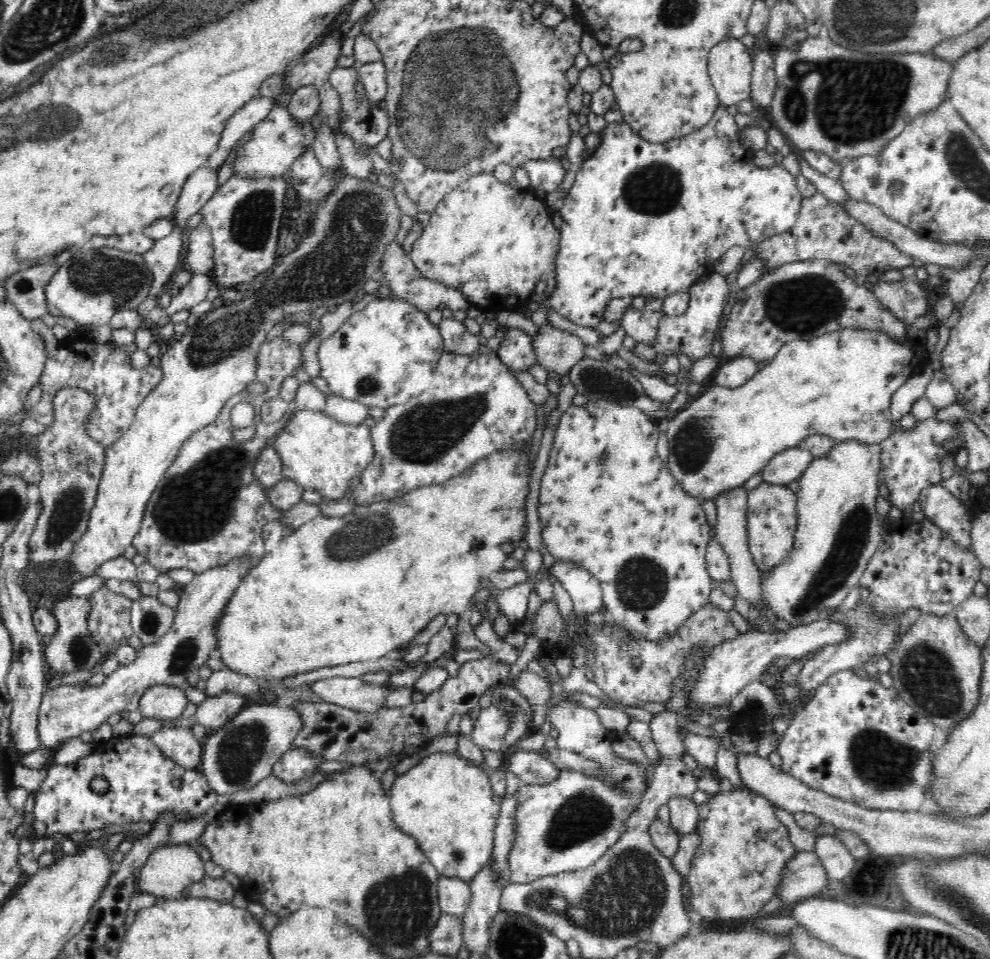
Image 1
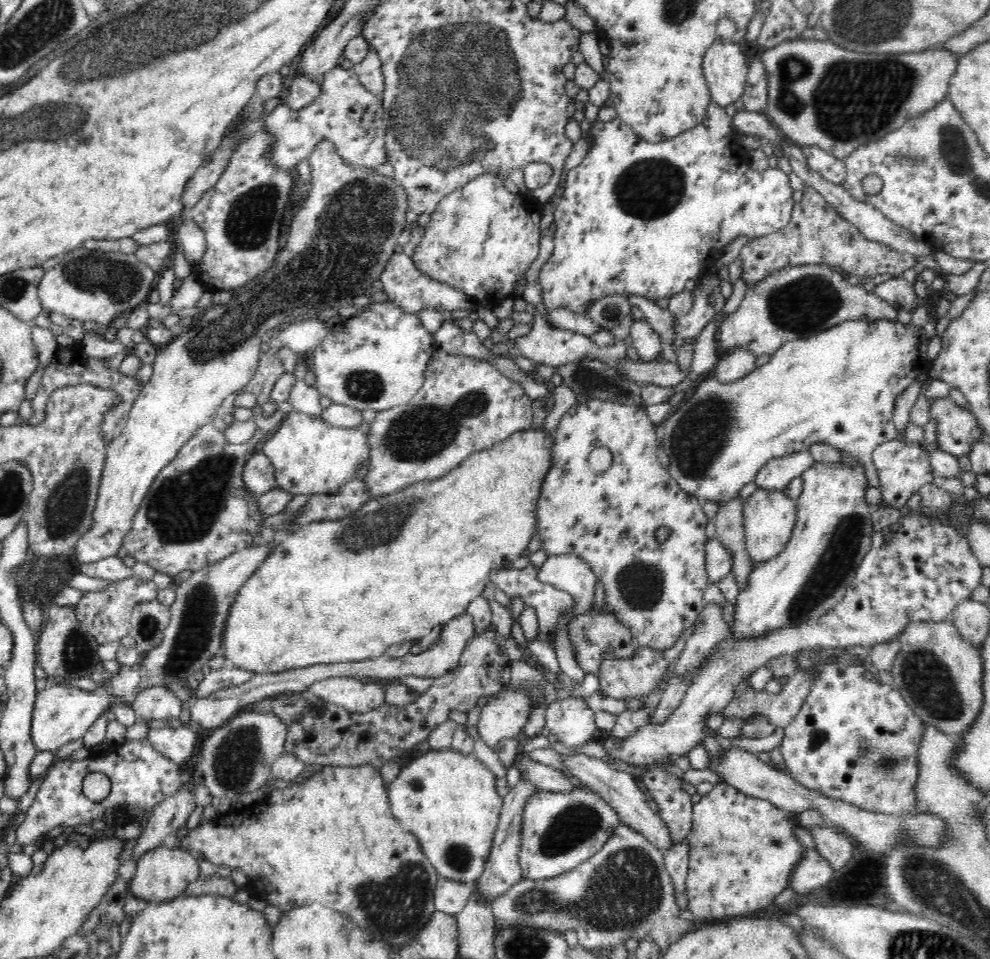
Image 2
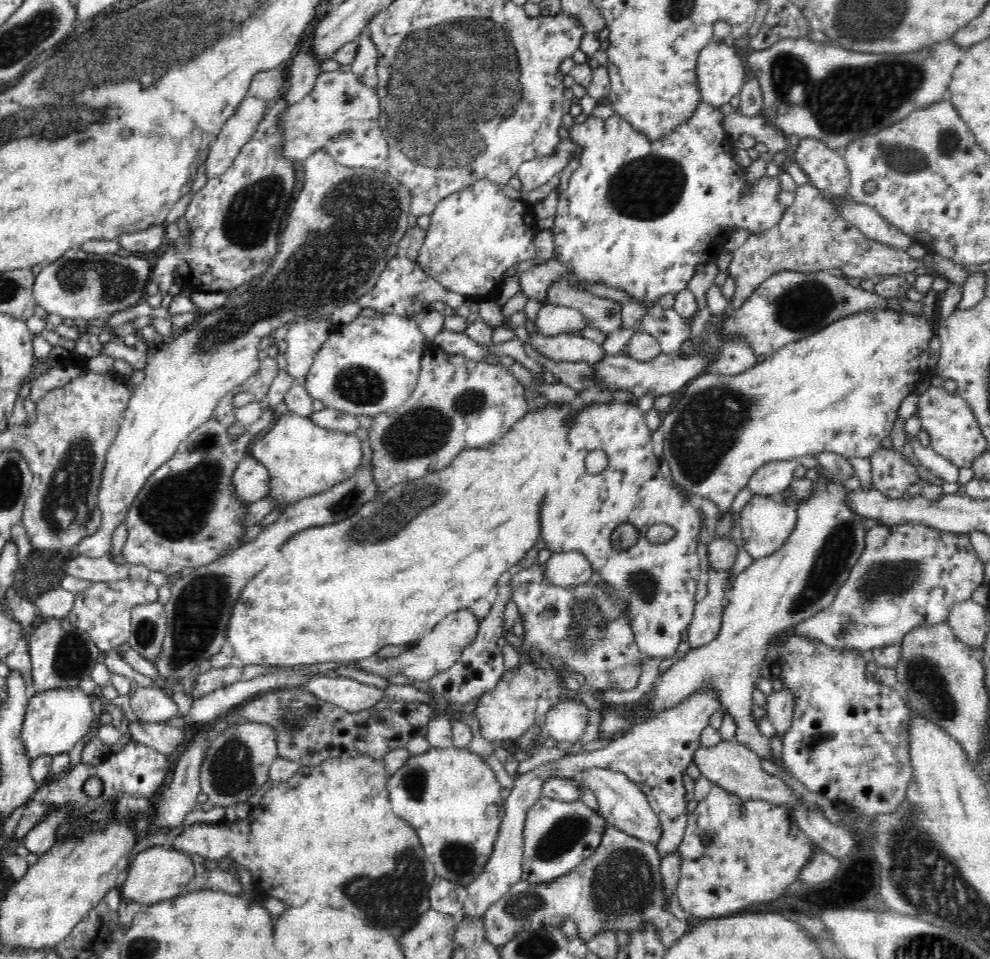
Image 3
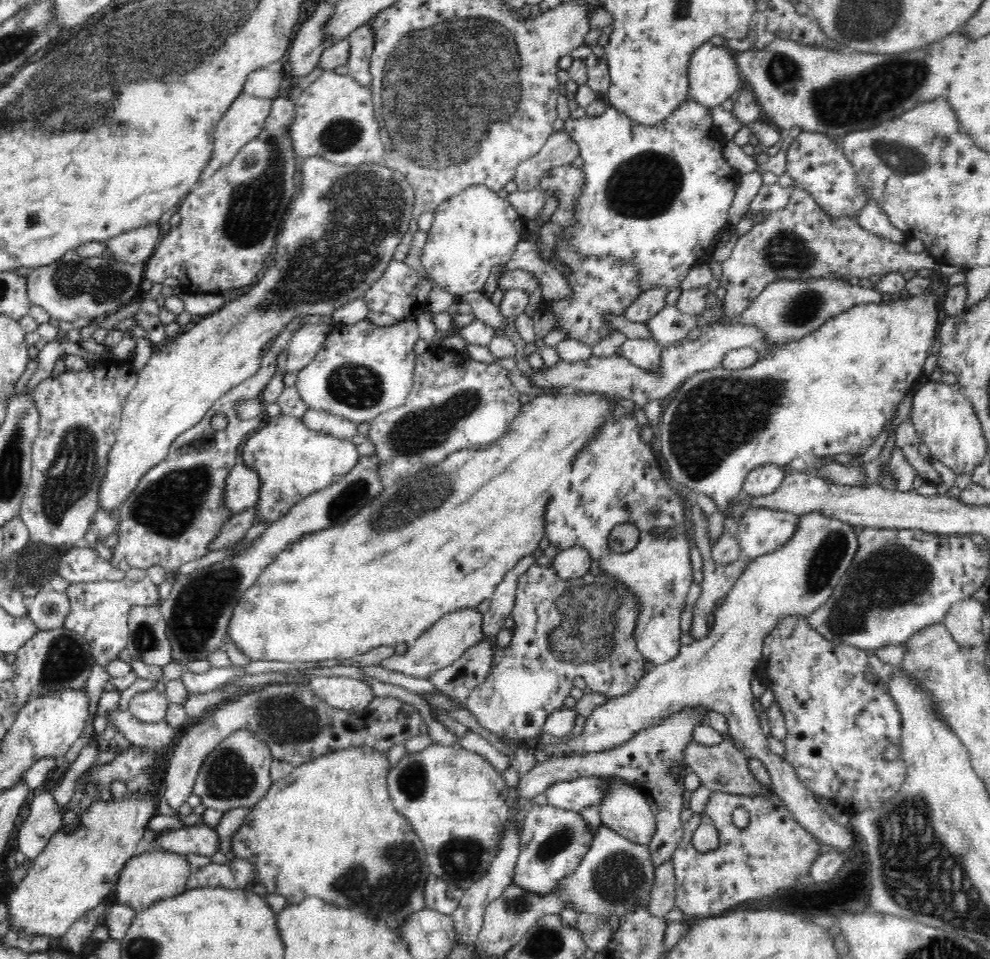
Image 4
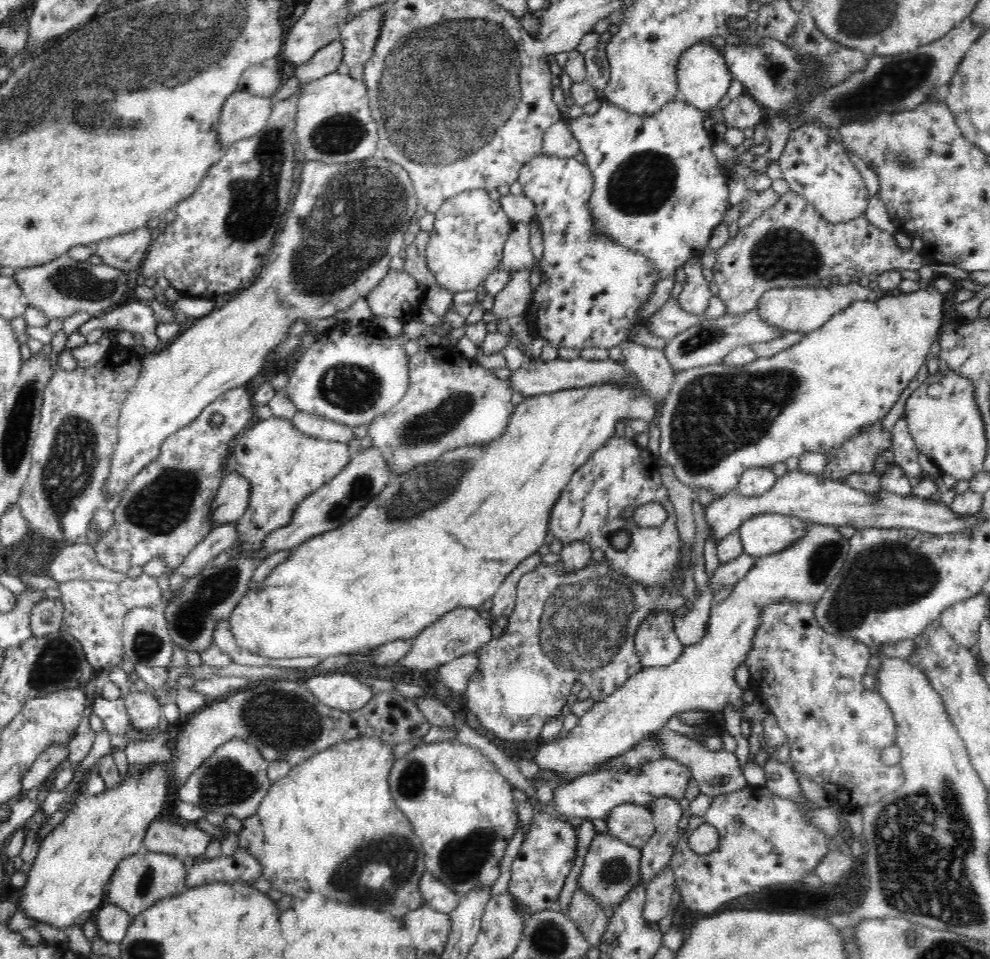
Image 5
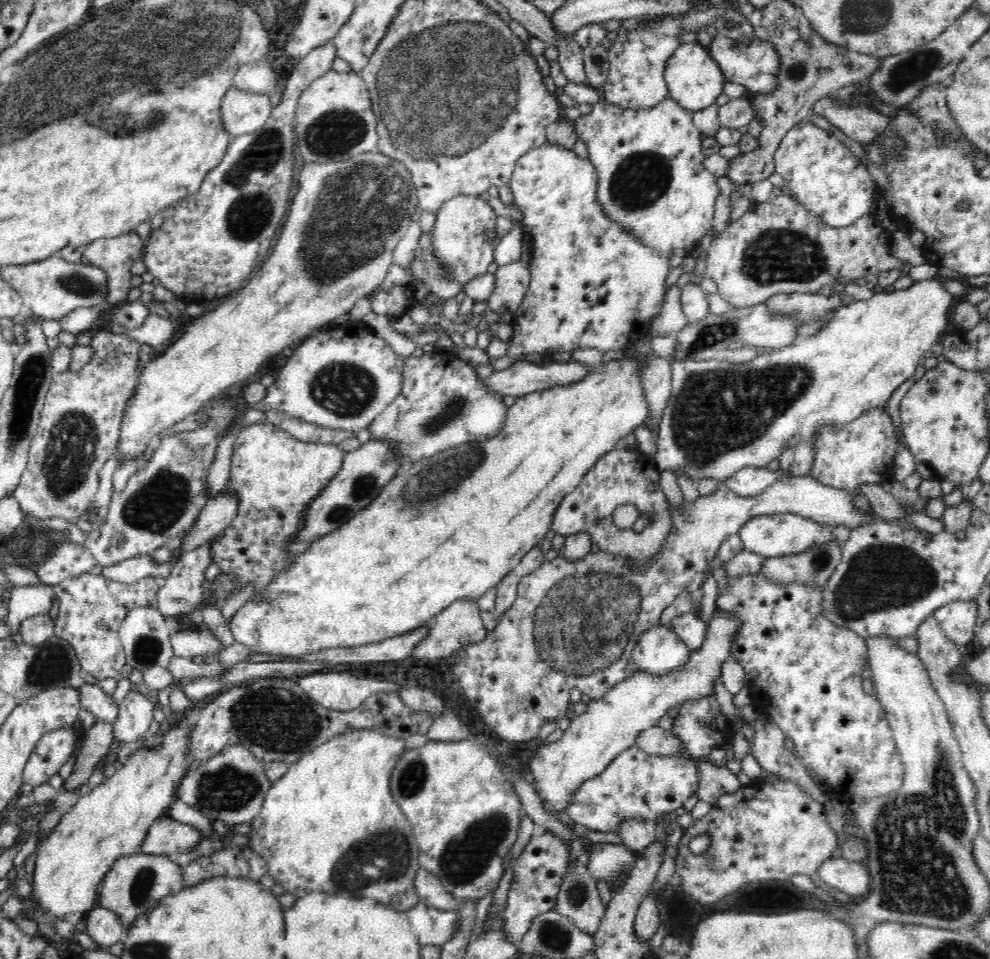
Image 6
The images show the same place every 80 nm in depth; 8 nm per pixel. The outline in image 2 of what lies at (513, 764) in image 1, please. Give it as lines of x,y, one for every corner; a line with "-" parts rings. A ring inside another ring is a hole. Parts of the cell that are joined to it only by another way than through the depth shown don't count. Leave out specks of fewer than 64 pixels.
523,753
519,756
516,764
521,772
521,778
531,782
535,788
558,793
571,791
573,785
568,781
568,777
552,766
534,761

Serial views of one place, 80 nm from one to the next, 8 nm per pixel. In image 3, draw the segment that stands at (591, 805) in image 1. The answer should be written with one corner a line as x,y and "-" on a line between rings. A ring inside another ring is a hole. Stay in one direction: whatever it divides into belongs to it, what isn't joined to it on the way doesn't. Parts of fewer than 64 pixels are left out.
560,701
546,712
543,728
556,740
581,741
587,727
588,706
578,701
-
541,796
528,809
525,818
521,880
534,884
552,883
572,872
591,855
607,825
610,824
602,812
592,810
583,801
564,803

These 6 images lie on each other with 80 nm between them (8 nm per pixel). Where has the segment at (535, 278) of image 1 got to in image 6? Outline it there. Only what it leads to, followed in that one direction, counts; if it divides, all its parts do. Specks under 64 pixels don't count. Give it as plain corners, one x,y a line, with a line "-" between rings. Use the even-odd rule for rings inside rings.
458,195
448,199
436,213
435,225
431,230
434,255
448,271
452,280
463,287
476,276
488,273
488,266
494,262
494,244
490,244
496,232
498,216
487,200
478,195

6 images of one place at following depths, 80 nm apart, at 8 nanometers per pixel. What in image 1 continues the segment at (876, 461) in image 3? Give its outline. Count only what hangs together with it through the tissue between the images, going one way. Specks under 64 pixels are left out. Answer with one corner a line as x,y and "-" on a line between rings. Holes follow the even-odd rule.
933,417
917,423
910,429
896,427
888,439
880,442
883,467
883,481
890,491
890,504
904,509
919,500
923,489
939,485
942,479
941,461
945,454
953,455
957,451
956,436
958,427
952,421
942,421

